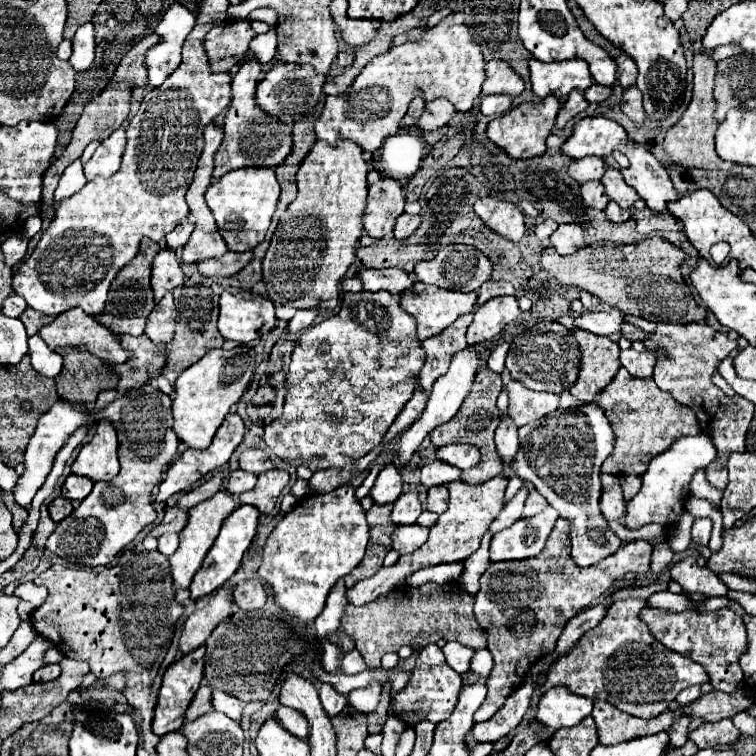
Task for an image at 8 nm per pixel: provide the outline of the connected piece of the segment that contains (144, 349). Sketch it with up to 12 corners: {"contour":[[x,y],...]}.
{"contour":[[122,335],[130,361],[114,367],[120,391],[162,371],[164,345]]}

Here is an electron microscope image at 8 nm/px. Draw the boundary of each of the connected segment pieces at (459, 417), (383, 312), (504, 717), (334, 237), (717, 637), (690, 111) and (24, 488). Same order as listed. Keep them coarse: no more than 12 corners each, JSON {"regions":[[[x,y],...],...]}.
{"regions":[[[480,367],[468,399],[448,423],[430,433],[434,447],[468,443],[480,463],[468,485],[500,473],[494,431],[502,379]],[[388,291],[302,331],[276,457],[342,469],[382,443],[424,349]],[[536,683],[516,687],[492,719],[474,725],[476,741],[498,741],[518,727]],[[316,141],[264,257],[268,299],[336,309],[362,147]],[[720,611],[640,619],[668,649],[706,667],[716,691],[744,685],[746,627]],[[710,51],[694,55],[694,95],[668,129],[664,149],[676,165],[732,169],[715,150]],[[60,399],[40,417],[26,449],[20,507],[44,485],[56,453],[88,411]]]}

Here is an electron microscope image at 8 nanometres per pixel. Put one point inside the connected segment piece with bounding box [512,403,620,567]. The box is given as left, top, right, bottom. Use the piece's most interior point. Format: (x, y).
(557, 454)

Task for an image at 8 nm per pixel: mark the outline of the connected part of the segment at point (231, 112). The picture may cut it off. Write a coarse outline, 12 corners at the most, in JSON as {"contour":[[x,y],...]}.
{"contour":[[248,57],[232,81],[214,177],[278,167],[290,125],[256,107],[262,65]]}

